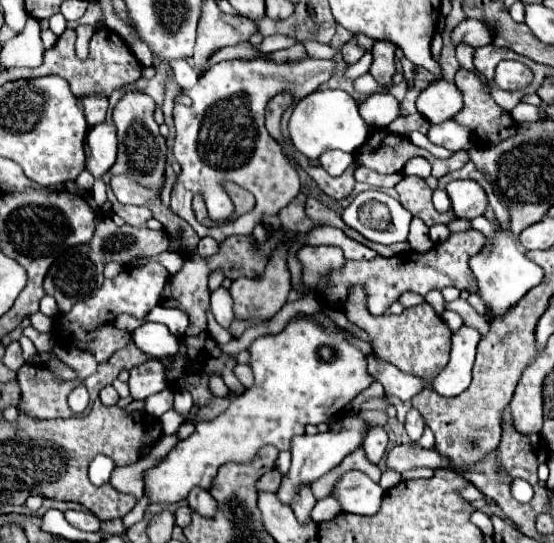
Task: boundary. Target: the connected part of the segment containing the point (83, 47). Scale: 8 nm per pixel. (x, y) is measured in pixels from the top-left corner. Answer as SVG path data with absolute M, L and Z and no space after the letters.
M79 24L77 28L75 28L75 32L77 32L77 56L79 58L87 58L87 54L89 54L89 40L91 40L91 36L95 32L95 26L85 26L85 24Z

